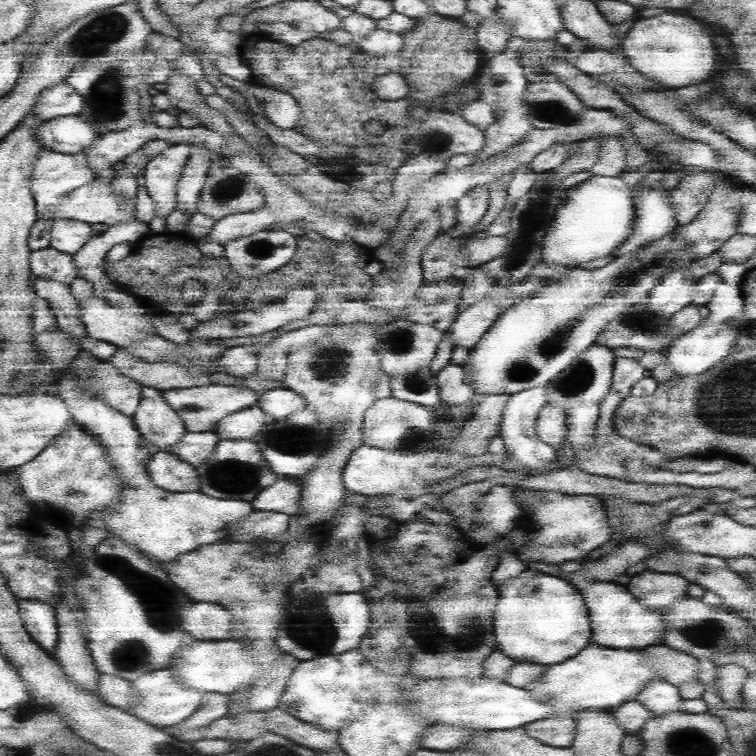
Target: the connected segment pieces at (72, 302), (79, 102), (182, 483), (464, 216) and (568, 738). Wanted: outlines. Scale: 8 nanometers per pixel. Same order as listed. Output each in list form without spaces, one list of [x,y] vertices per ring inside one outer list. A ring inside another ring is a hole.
[[[35,275],[32,288],[36,296],[48,299],[52,308],[62,308],[68,315],[74,314],[77,299],[72,294],[71,285],[46,276]]]
[[[58,82],[42,90],[36,104],[32,106],[31,113],[44,121],[74,116],[81,113],[84,101],[85,99],[72,86],[66,82]]]
[[[158,452],[146,460],[145,469],[152,484],[168,492],[198,490],[198,472],[191,464],[170,454]]]
[[[488,183],[471,188],[460,200],[457,226],[463,228],[466,238],[472,233],[471,226],[482,219],[488,210]]]
[[[528,722],[523,727],[532,738],[538,738],[550,746],[570,746],[574,742],[575,722]]]

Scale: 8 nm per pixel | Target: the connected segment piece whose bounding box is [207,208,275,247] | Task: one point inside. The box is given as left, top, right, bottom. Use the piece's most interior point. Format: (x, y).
(224, 231)

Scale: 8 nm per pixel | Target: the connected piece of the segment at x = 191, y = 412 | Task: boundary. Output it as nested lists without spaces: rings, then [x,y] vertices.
[[[206,384],[206,386],[193,386],[192,388],[181,388],[163,391],[166,401],[178,411],[184,419],[186,430],[206,431],[214,430],[218,420],[224,414],[244,410],[246,407],[256,405],[260,400],[260,394],[246,388],[246,386],[228,386],[222,384]]]

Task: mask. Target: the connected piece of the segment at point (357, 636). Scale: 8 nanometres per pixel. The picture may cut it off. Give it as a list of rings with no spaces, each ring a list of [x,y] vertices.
[[[364,594],[326,596],[324,610],[338,634],[332,652],[346,652],[356,648],[368,634],[372,622],[370,599],[364,598]]]

